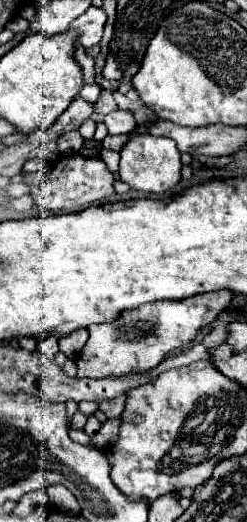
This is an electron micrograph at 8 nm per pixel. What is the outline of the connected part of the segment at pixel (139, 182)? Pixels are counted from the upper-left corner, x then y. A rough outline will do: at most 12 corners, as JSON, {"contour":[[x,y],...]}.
{"contour":[[137,134],[117,174],[135,190],[165,194],[181,180],[171,138]]}

